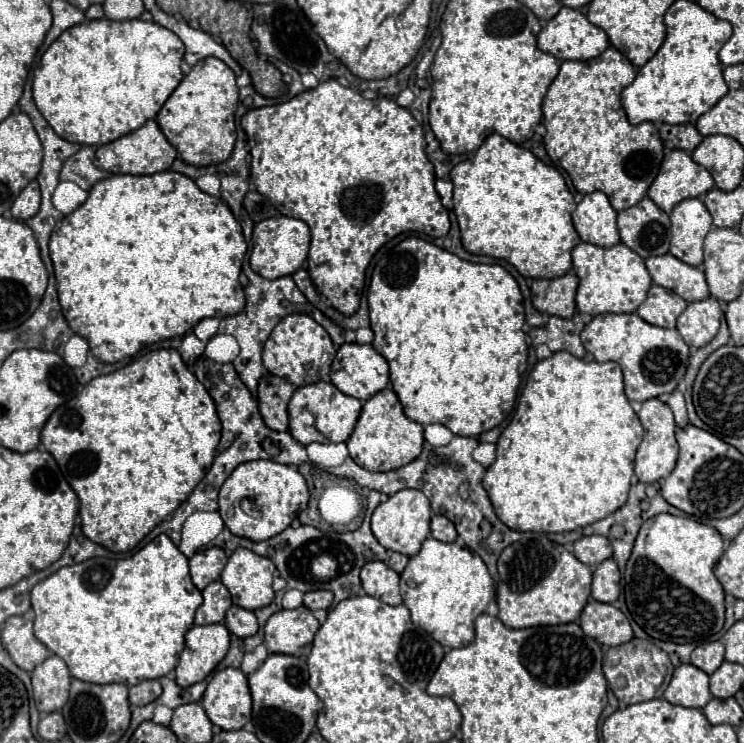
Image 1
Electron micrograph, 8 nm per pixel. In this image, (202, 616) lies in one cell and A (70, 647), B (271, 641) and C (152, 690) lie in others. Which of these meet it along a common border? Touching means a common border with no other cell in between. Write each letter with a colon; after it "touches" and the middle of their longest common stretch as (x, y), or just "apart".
A: touches (198, 607)
B: apart
C: apart

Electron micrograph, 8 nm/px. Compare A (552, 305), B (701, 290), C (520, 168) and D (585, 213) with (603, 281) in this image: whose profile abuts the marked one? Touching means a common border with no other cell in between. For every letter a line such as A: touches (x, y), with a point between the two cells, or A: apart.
A: touches (576, 289)
B: touches (648, 271)
C: touches (571, 255)
D: touches (600, 246)

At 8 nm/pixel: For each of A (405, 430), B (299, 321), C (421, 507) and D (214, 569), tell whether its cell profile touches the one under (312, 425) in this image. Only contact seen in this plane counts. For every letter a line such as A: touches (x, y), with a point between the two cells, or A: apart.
A: touches (356, 422)
B: touches (311, 382)
C: apart
D: apart

